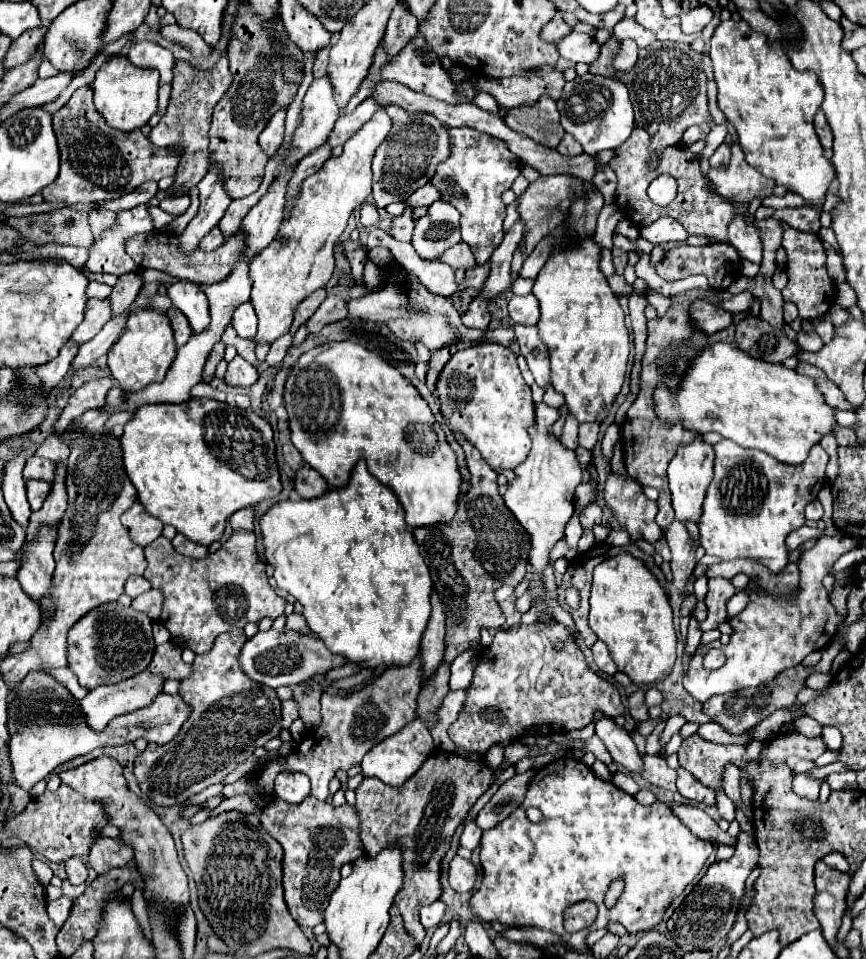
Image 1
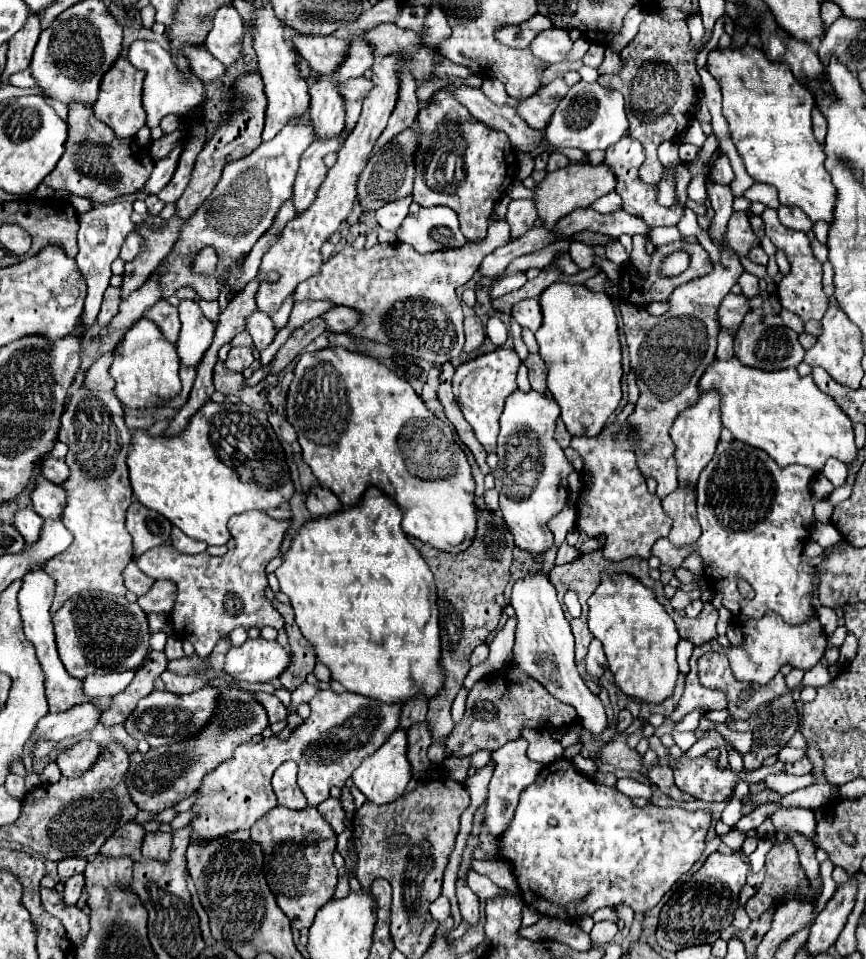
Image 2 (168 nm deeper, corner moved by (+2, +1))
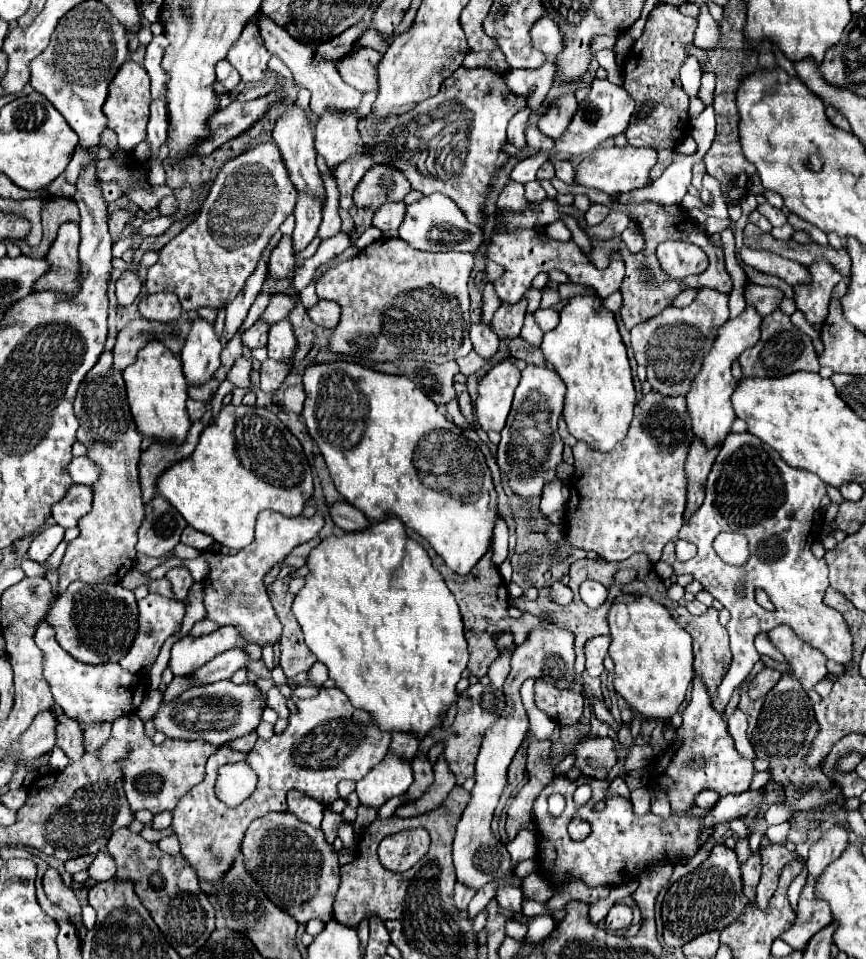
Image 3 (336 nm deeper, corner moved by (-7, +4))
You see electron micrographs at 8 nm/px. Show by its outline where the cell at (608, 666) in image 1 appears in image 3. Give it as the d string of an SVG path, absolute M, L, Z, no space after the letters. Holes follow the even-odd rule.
M599 635L599 637L591 637L585 643L585 669L591 677L599 677L605 667L603 667L603 659L607 655L611 637L609 635Z

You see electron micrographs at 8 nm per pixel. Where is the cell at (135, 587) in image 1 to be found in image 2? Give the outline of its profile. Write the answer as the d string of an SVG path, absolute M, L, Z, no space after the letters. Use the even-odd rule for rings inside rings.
M130 562L130 566L126 566L126 570L124 570L124 582L130 592L134 592L136 596L142 596L150 590L154 580L148 578L134 562Z

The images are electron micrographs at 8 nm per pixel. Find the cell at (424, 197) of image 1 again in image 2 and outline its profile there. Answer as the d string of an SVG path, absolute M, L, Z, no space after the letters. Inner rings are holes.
M402 198L398 202L388 202L386 206L376 210L376 220L384 230L392 230L396 232L398 226L402 224L402 220L408 216L408 206L412 204L412 198Z

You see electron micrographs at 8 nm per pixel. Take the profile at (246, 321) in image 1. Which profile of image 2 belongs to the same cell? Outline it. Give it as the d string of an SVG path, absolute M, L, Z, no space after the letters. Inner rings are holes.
M258 310L246 320L246 332L252 336L254 348L258 352L264 350L276 336L276 330L274 330L274 324L272 324L270 316L266 316L266 314L258 312Z

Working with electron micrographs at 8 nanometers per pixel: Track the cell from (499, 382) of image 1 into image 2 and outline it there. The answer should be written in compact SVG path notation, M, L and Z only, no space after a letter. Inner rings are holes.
M496 348L494 352L482 354L474 360L468 360L464 364L460 364L454 372L452 378L452 390L456 396L456 402L462 408L462 414L466 418L466 422L472 426L478 442L484 446L484 450L488 454L496 454L496 438L498 438L498 418L504 410L504 402L506 398L518 390L516 384L516 374L520 368L520 358L514 350L506 350L506 348Z

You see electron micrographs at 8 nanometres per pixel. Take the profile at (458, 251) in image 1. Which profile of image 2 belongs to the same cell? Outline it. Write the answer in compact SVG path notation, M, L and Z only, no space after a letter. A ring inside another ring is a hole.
M508 194L496 202L488 222L488 236L478 244L468 242L462 248L432 254L420 254L404 242L376 244L362 250L346 246L322 264L320 274L298 284L294 302L332 300L334 304L358 308L362 320L348 334L394 346L430 364L444 364L464 348L464 314L456 288L474 276L486 254L508 244L510 224L506 222L506 210L510 202Z

